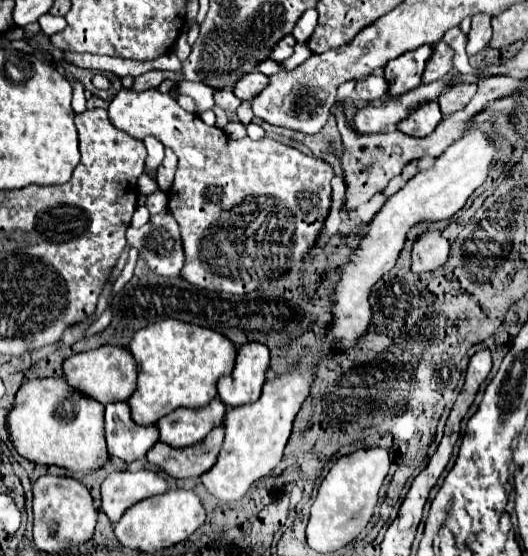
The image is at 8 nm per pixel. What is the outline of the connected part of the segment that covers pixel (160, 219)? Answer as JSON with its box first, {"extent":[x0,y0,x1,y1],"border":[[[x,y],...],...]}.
{"extent":[126,209,184,277],"border":[[[168,209],[152,215],[140,229],[128,227],[126,239],[138,249],[140,257],[146,259],[154,273],[162,277],[180,277],[184,267],[184,249],[178,223]]]}

